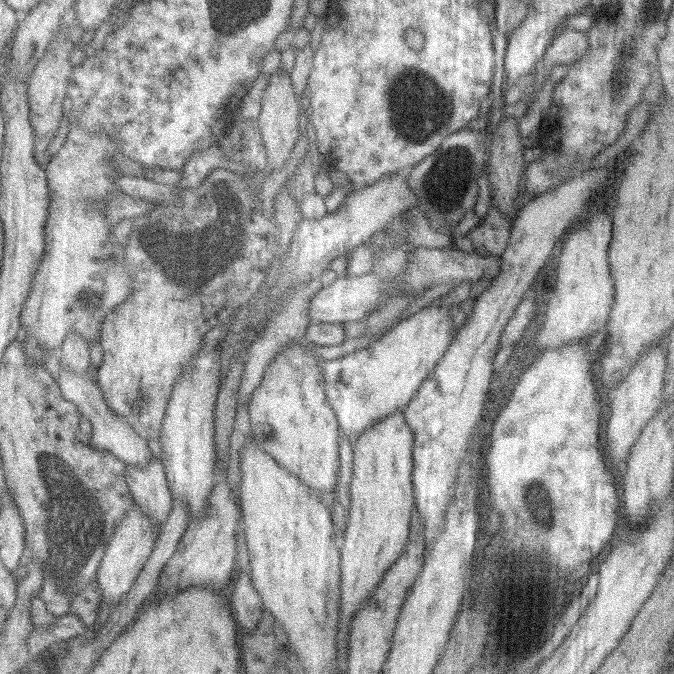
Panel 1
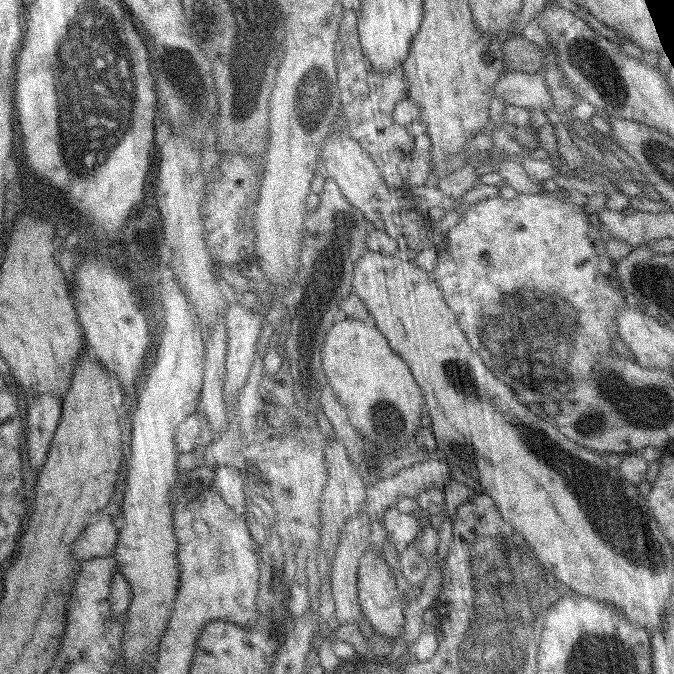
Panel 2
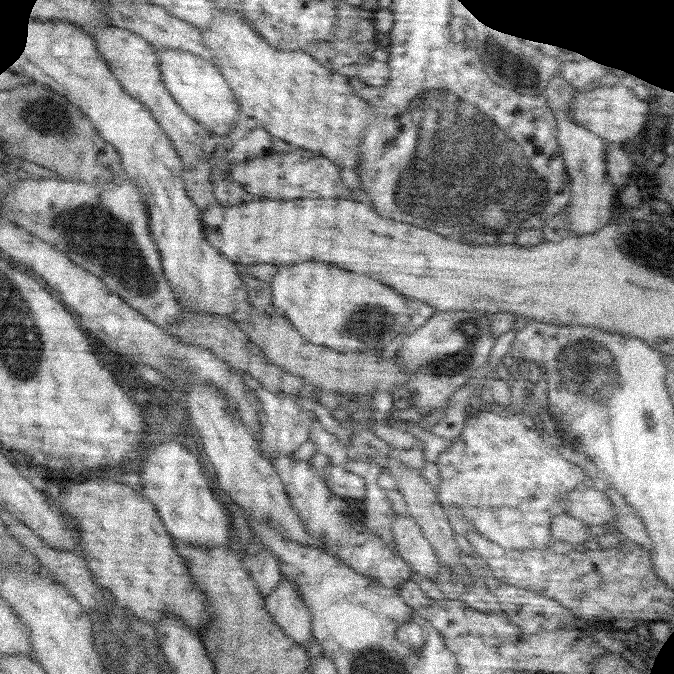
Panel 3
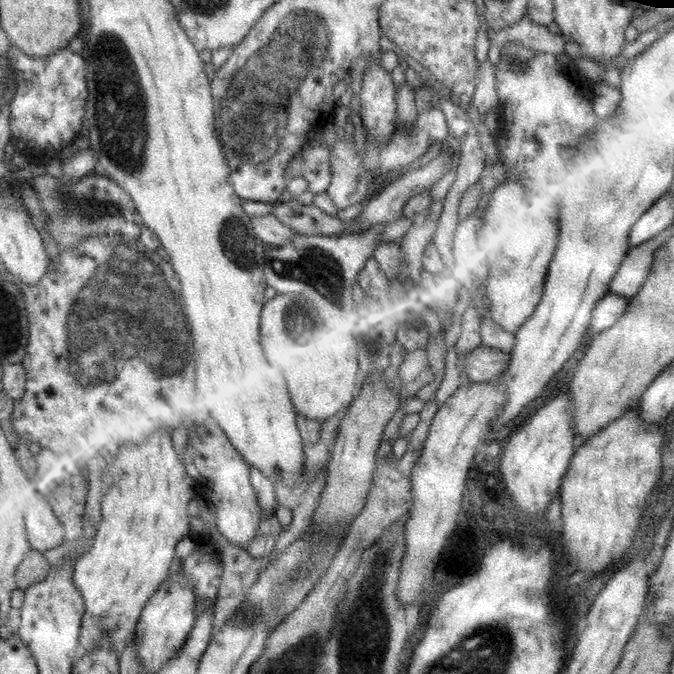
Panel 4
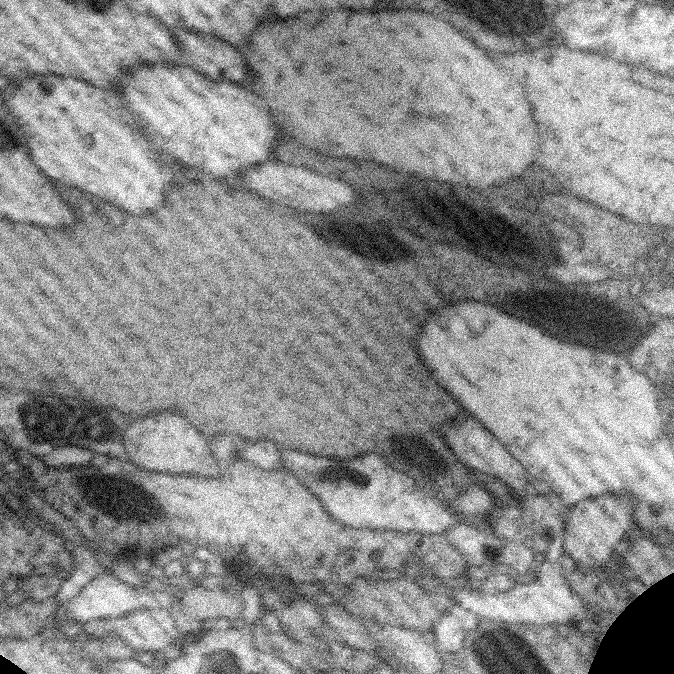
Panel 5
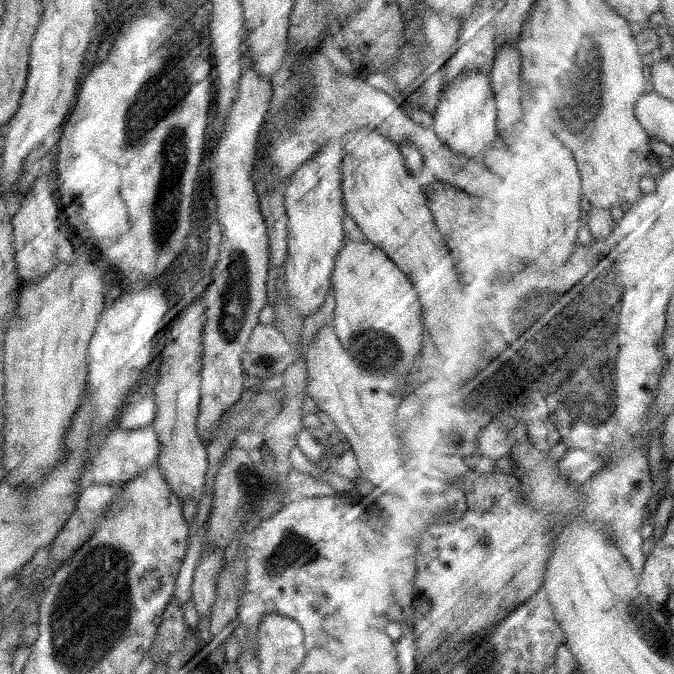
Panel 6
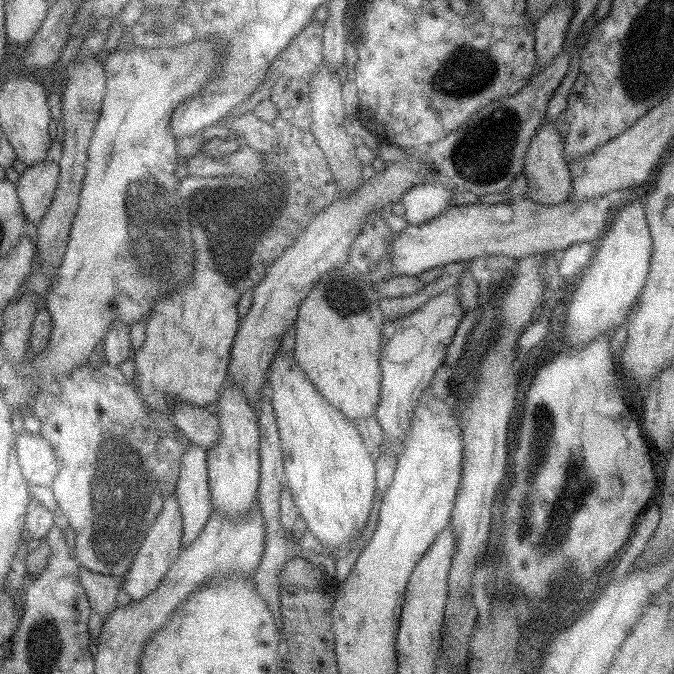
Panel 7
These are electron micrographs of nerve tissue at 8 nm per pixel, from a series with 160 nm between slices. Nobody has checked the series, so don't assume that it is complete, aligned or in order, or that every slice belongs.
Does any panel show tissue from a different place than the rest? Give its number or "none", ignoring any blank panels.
5

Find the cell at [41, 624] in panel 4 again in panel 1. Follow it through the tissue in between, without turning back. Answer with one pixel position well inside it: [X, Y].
[69, 497]

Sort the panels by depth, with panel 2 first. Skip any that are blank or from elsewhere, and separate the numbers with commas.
2, 4, 3, 6, 7, 1

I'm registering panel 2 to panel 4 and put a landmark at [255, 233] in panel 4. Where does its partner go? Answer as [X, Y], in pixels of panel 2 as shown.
[453, 468]

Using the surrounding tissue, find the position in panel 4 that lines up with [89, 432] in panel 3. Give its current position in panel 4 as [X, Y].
[538, 539]

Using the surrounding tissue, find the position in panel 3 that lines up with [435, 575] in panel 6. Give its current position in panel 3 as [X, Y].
[582, 423]

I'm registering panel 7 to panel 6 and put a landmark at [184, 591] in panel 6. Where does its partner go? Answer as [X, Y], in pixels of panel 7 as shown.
[557, 65]

